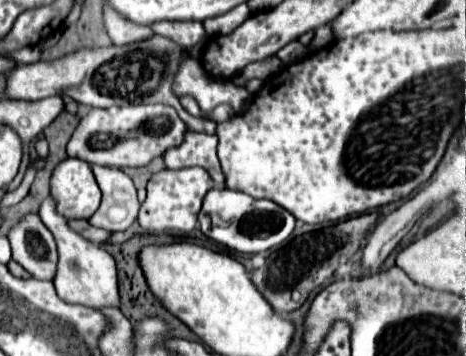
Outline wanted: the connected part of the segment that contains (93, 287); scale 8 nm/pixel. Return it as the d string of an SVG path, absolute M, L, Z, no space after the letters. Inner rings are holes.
M47 195L39 205L41 221L47 225L47 229L53 233L59 261L57 261L57 273L55 273L55 289L57 295L67 303L79 303L85 307L97 309L99 305L119 305L119 291L117 291L117 269L113 257L97 243L91 243L83 239L79 233L75 233L69 227L69 221L57 213L55 199Z

